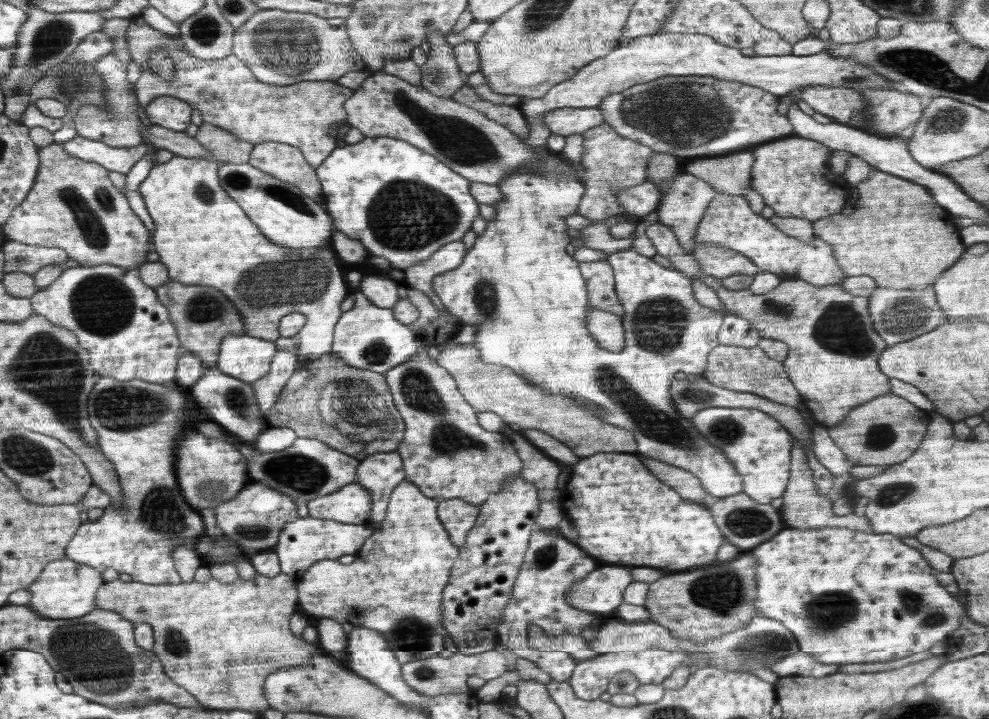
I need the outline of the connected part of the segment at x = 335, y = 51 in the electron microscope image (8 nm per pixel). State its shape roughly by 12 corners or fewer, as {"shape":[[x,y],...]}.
{"shape":[[258,10],[231,53],[276,85],[367,69],[346,26]]}

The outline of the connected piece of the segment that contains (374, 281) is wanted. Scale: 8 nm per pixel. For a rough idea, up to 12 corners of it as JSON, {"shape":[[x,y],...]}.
{"shape":[[385,273],[362,278],[359,291],[374,305],[393,309],[398,284]]}

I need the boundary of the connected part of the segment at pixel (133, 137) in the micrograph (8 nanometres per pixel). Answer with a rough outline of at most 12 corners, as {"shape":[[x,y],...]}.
{"shape":[[108,54],[94,62],[106,106],[80,106],[77,134],[112,147],[138,146],[136,84]]}

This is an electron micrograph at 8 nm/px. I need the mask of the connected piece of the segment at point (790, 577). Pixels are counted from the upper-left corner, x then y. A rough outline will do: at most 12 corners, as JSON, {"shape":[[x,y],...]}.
{"shape":[[792,528],[756,599],[820,664],[928,650],[965,612],[896,534]]}

